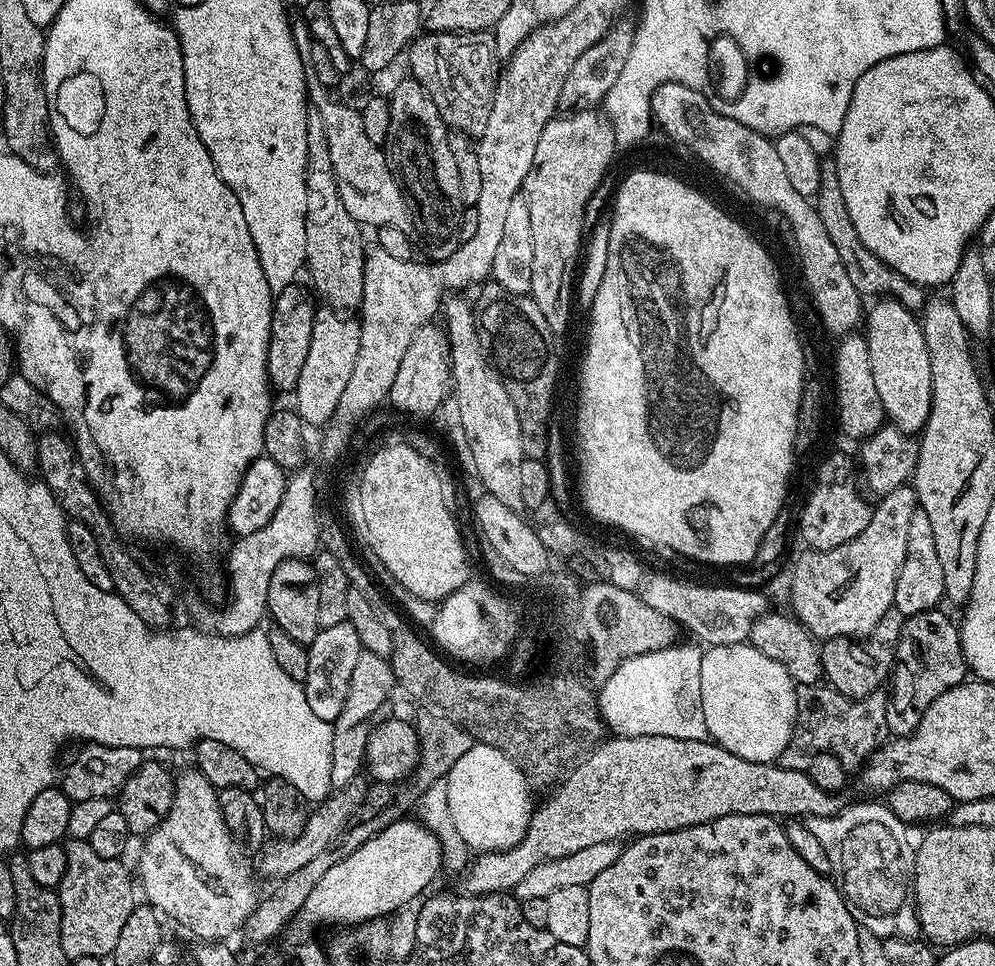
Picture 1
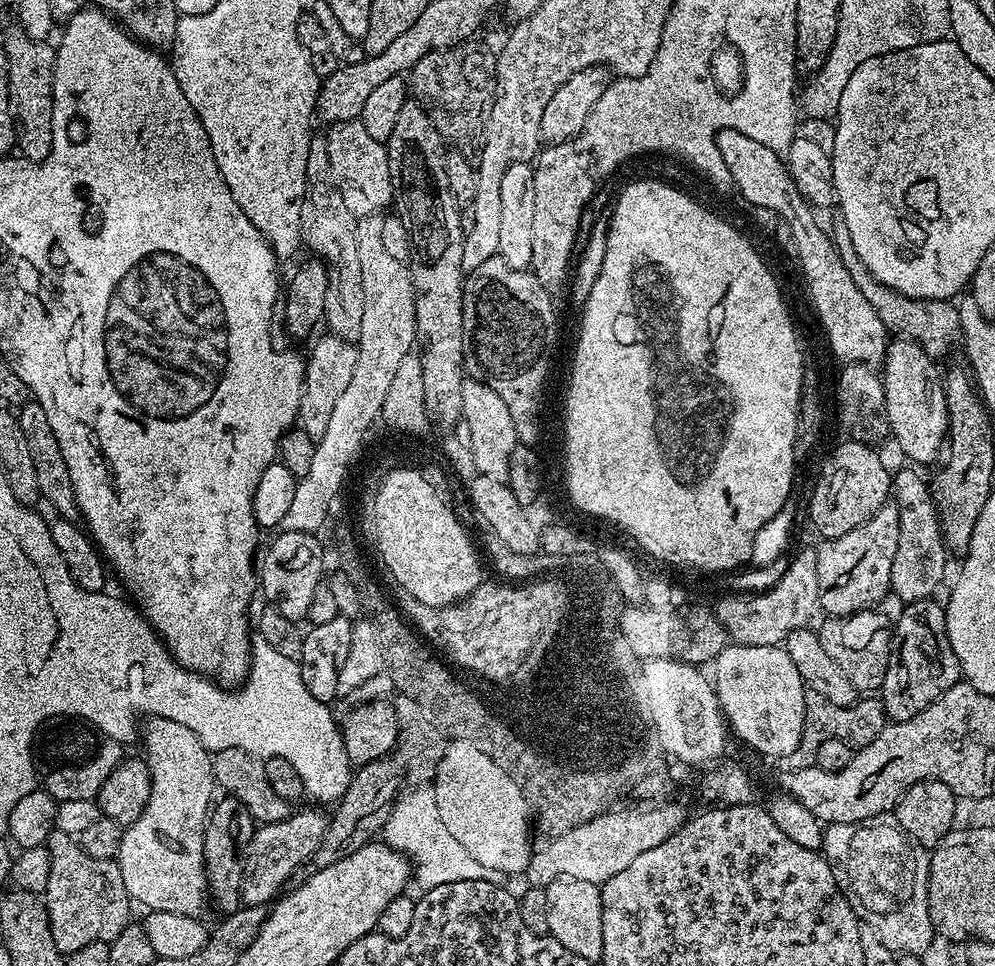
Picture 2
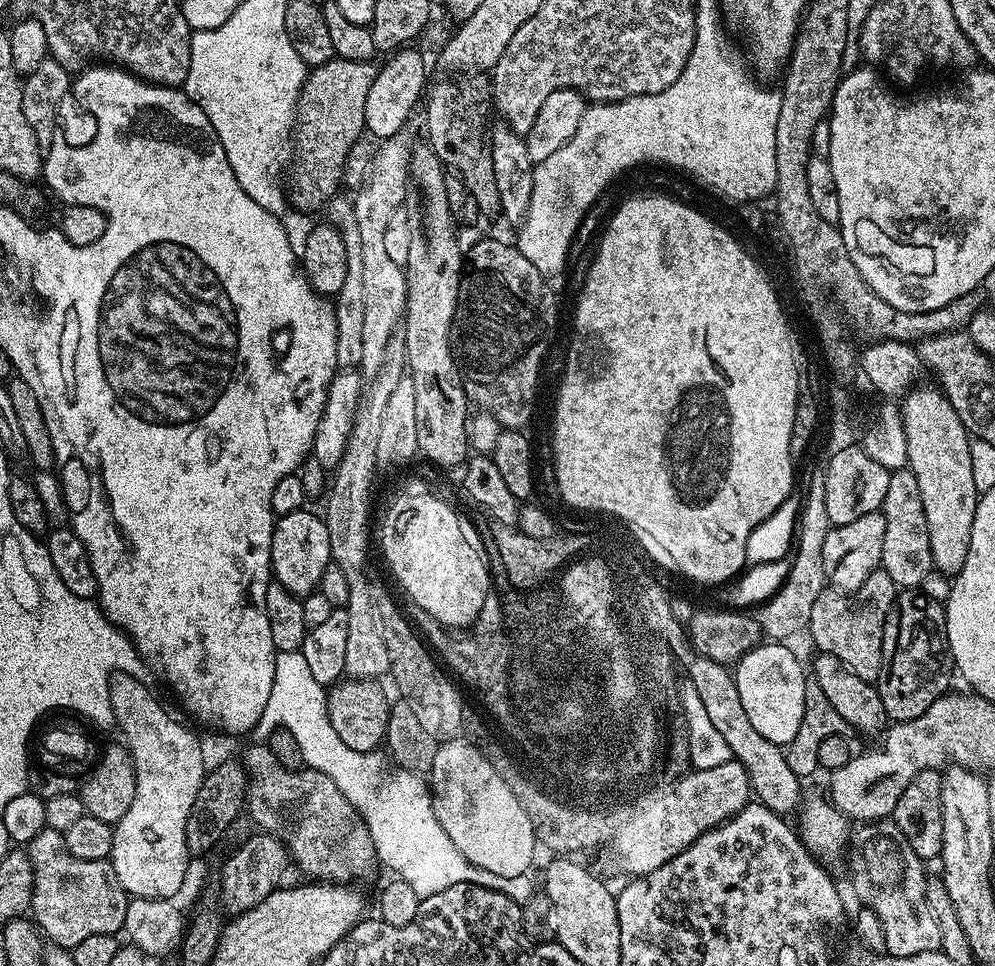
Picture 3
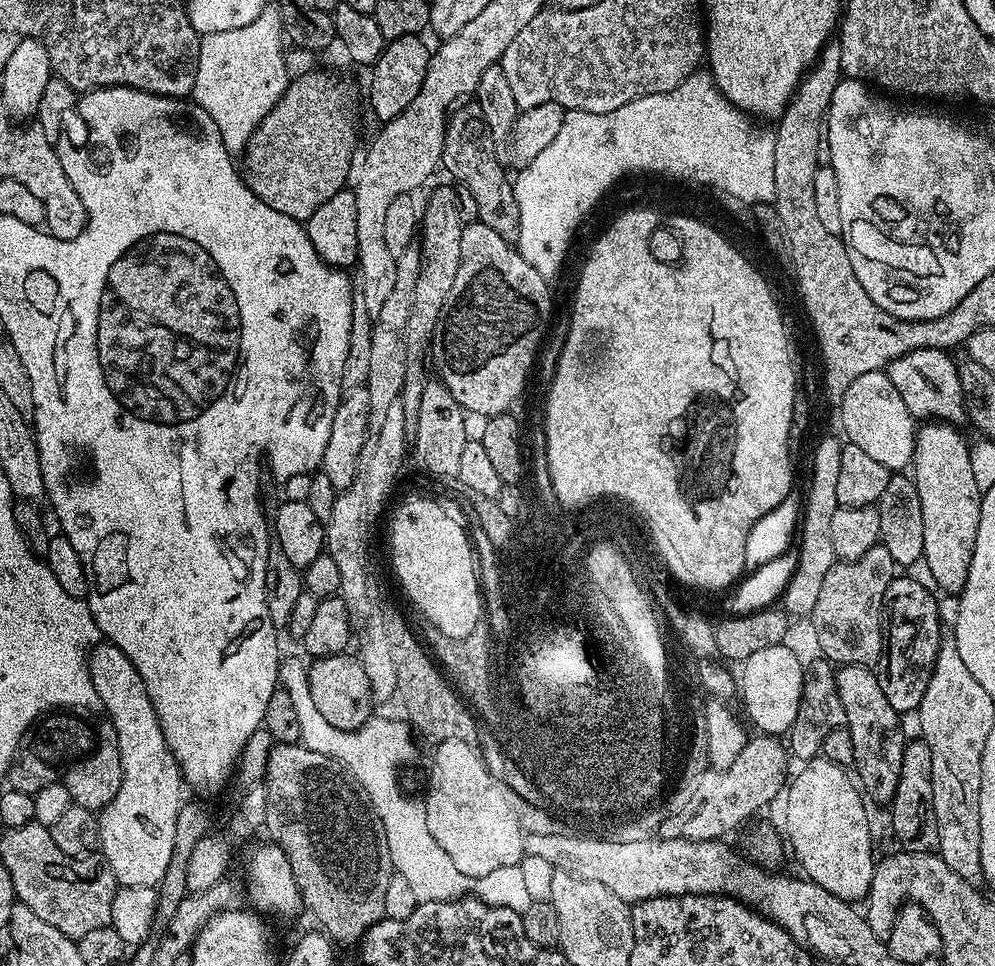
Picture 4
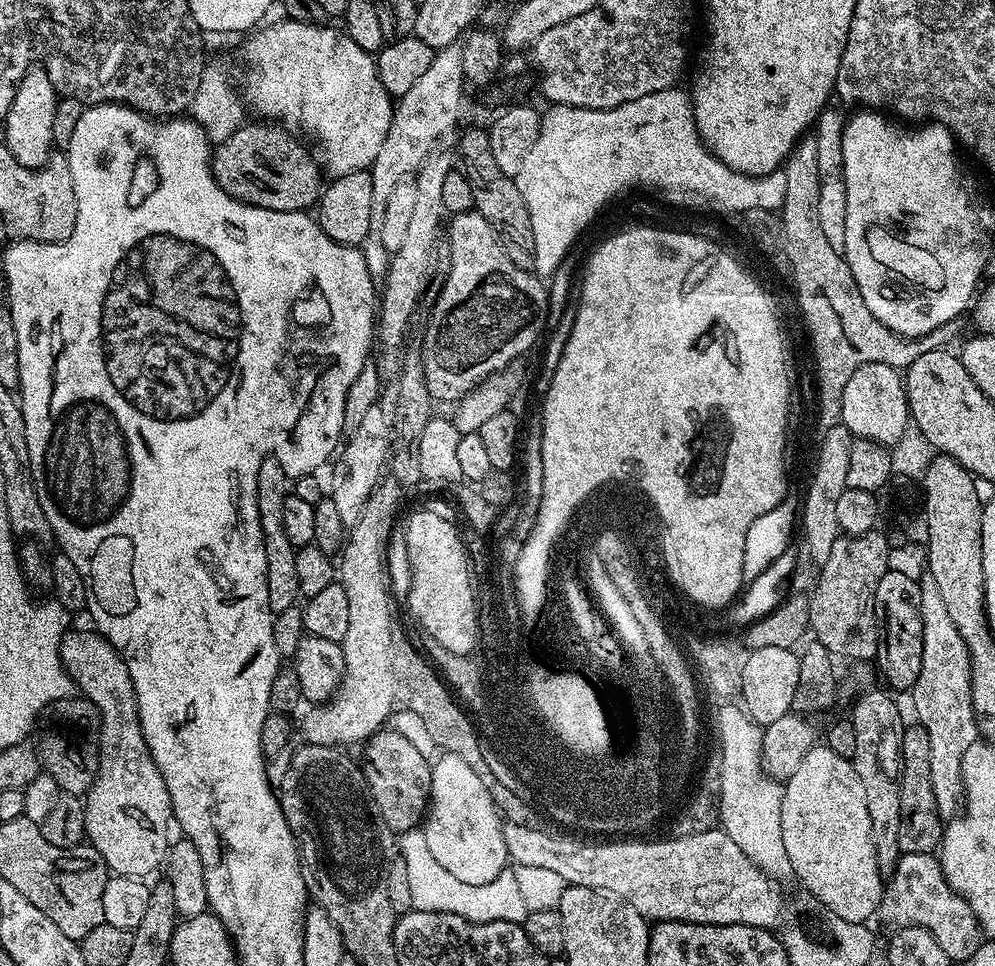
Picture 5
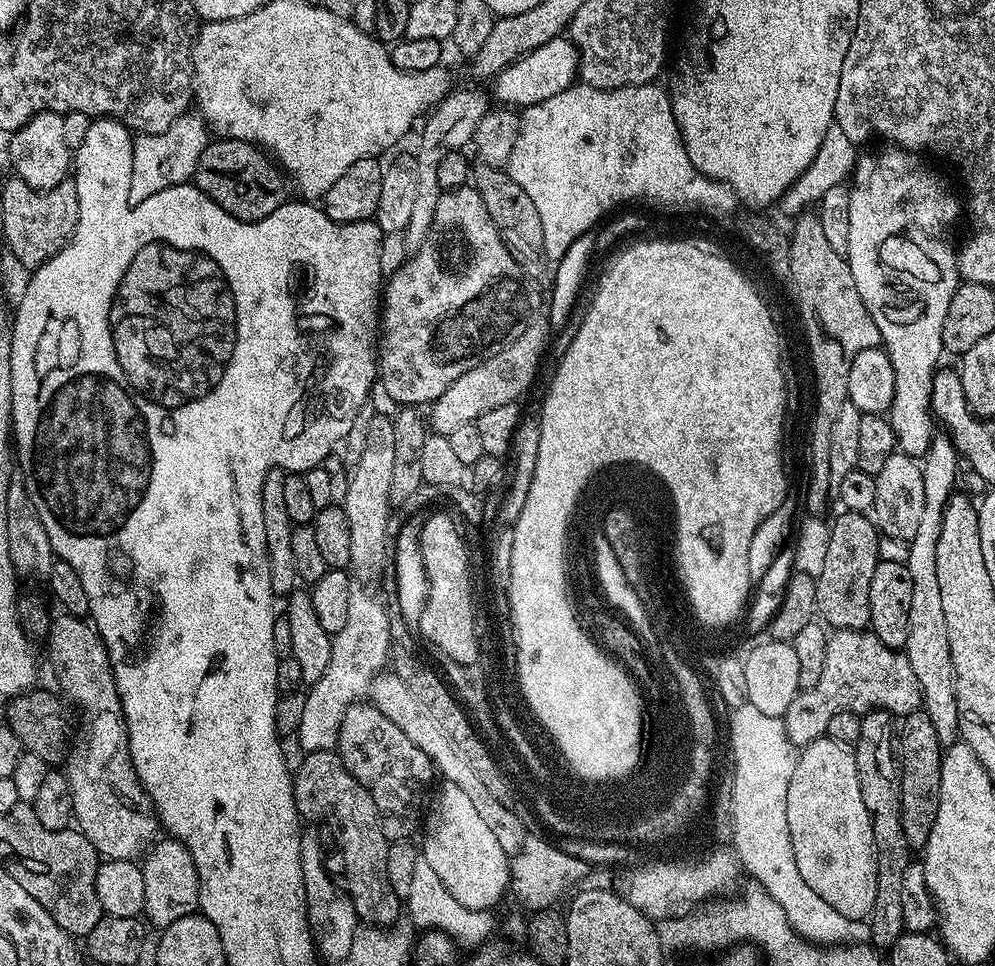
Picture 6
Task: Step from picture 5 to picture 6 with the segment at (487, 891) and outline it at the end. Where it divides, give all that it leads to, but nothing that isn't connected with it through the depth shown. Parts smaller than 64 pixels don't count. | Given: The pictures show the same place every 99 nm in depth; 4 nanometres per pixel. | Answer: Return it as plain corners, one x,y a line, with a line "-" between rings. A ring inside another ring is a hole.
423,862
416,864
412,871
412,881
410,882
410,894
406,899
406,916
409,916
420,930
435,930
445,932
456,941
457,945
468,947
468,950
475,950
485,943
493,935
496,928
496,920
493,913
488,910
470,910
458,902
442,886
442,878
434,874
434,866

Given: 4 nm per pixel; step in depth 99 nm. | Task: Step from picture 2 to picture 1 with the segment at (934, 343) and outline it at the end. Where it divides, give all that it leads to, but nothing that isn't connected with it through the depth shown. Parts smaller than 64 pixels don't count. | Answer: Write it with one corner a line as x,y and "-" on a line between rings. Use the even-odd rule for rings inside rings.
821,163
819,190
814,197
814,203
822,220
822,226
826,226
826,234
830,234
830,242
834,242
834,247
838,249
842,266
846,266
846,274
850,277
850,282
854,282
854,290
864,298
872,296
871,298
897,300
904,308
919,313
924,307
925,289
919,284
910,282
902,274
898,274
898,270
886,266
886,262
882,262
878,254
866,250
862,238
858,238
858,230
854,230
850,210
846,210
846,198
842,198
842,186
838,186
835,163

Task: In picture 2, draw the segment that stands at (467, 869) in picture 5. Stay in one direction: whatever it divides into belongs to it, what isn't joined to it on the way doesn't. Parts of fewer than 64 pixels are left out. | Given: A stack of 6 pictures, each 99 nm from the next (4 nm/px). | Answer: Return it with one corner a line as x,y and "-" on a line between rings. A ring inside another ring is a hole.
452,740
445,751
445,757
438,764
434,787
438,814
442,814
446,830
450,830
450,834
454,834
454,838
466,846
470,858
482,862
482,866
490,870
505,874
523,873
527,869
530,855
530,809
522,790
513,782
512,775
504,769
503,764
494,762
494,758
488,758
468,741

